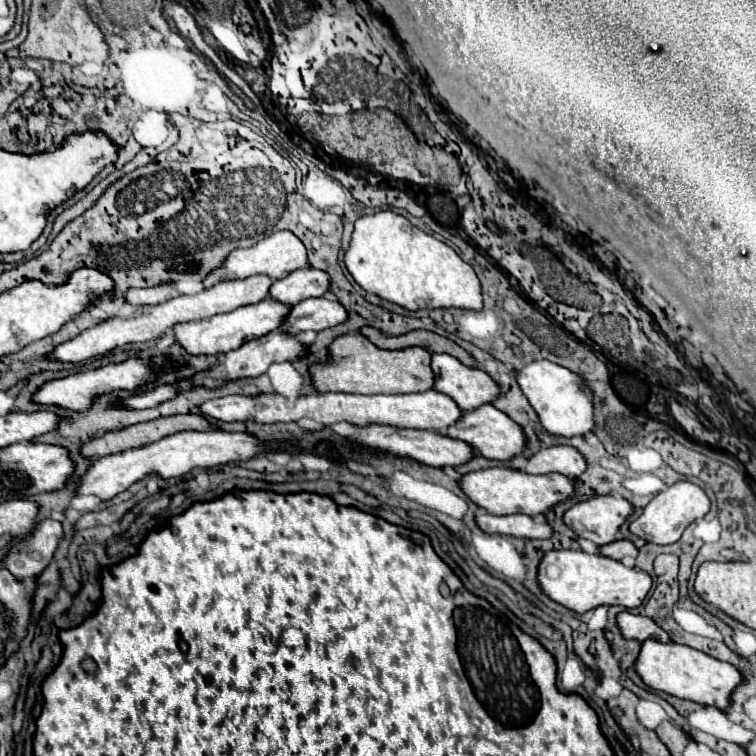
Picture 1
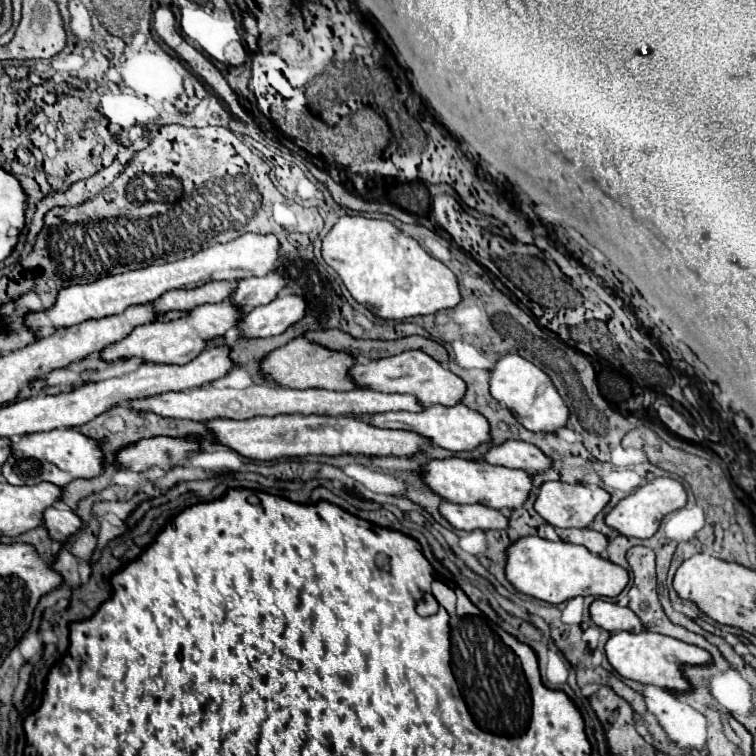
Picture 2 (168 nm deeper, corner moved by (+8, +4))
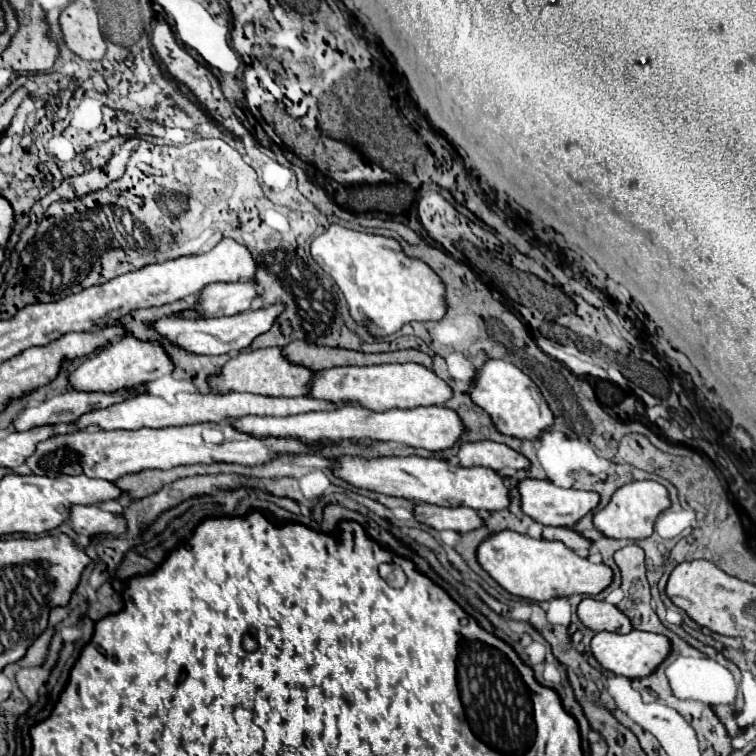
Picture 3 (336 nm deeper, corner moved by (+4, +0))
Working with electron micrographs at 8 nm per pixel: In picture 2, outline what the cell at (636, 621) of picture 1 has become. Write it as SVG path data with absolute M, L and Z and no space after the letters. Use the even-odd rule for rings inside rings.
M594 600L590 606L590 616L600 628L604 628L612 634L624 632L624 630L626 632L642 632L644 630L644 624L630 608L622 608L608 600Z

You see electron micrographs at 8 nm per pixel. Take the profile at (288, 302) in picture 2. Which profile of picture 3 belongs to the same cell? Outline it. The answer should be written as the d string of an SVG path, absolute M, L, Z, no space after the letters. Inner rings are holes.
M274 304L268 308L246 310L246 312L240 312L234 316L224 316L224 318L208 318L208 320L204 318L204 322L192 322L186 318L164 316L164 318L154 320L150 324L150 328L154 328L162 338L170 340L172 344L176 344L192 354L228 354L228 352L238 352L238 350L250 346L250 342L256 336L270 330L270 326L274 324L274 320L278 318L278 314L282 310L284 310L284 304Z

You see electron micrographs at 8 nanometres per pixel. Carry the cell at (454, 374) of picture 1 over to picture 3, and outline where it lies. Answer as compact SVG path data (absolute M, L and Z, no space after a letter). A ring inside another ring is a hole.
M380 364L380 366L344 366L320 370L308 384L310 398L334 402L334 404L358 404L362 408L384 412L390 408L418 408L418 406L442 406L450 396L448 384L432 370L420 364Z

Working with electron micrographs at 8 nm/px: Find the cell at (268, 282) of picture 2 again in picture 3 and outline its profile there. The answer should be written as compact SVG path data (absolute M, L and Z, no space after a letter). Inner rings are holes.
M252 280L248 282L218 282L212 286L204 286L198 294L198 306L200 310L182 310L176 316L180 318L214 318L214 316L234 316L238 312L244 312L250 308L250 302L256 298L258 288Z

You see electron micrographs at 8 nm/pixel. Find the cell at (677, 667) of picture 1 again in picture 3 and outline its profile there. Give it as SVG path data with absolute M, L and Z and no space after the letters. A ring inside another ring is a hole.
M630 630L628 634L616 634L616 632L598 632L594 634L590 642L594 658L600 662L602 668L626 676L626 678L642 678L648 674L648 670L656 670L656 666L668 656L670 642L662 634L652 634L652 632L640 632L640 630Z

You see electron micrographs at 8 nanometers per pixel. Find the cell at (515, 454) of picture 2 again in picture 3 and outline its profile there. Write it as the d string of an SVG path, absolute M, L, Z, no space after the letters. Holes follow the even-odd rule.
M488 440L462 444L458 450L458 460L460 460L460 466L468 466L468 468L484 466L492 470L500 470L500 468L522 470L530 466L530 462L522 454L516 454L516 450Z

